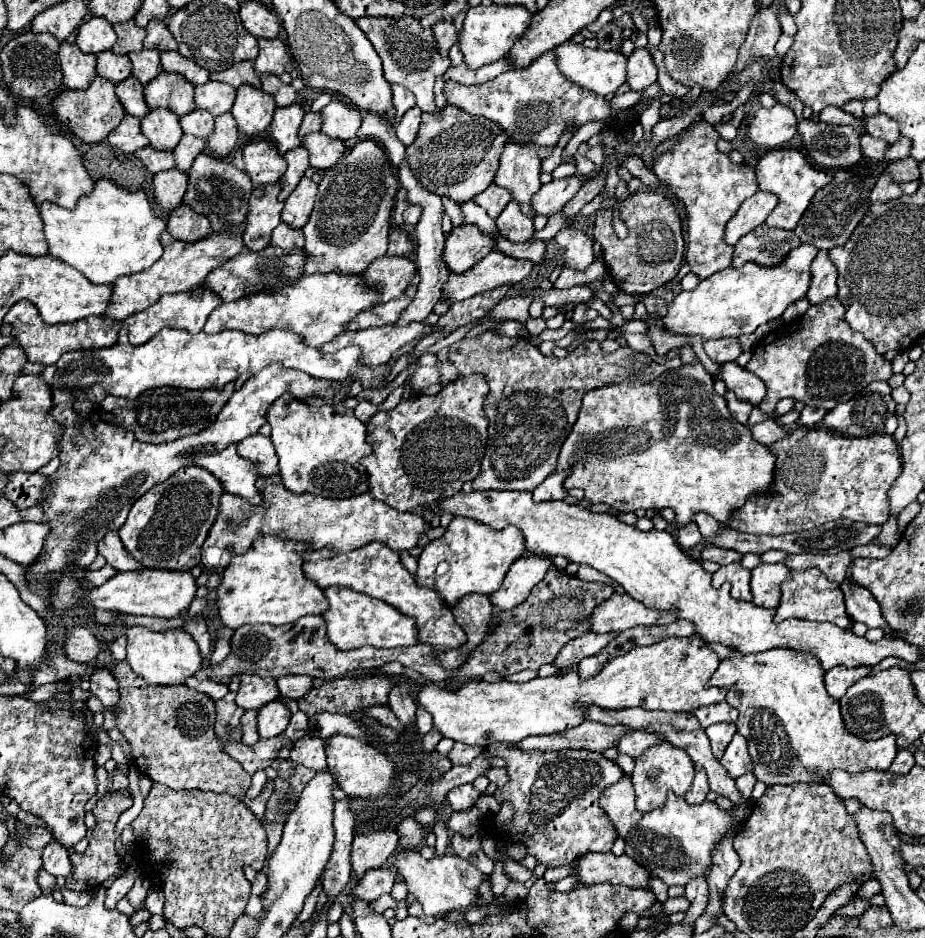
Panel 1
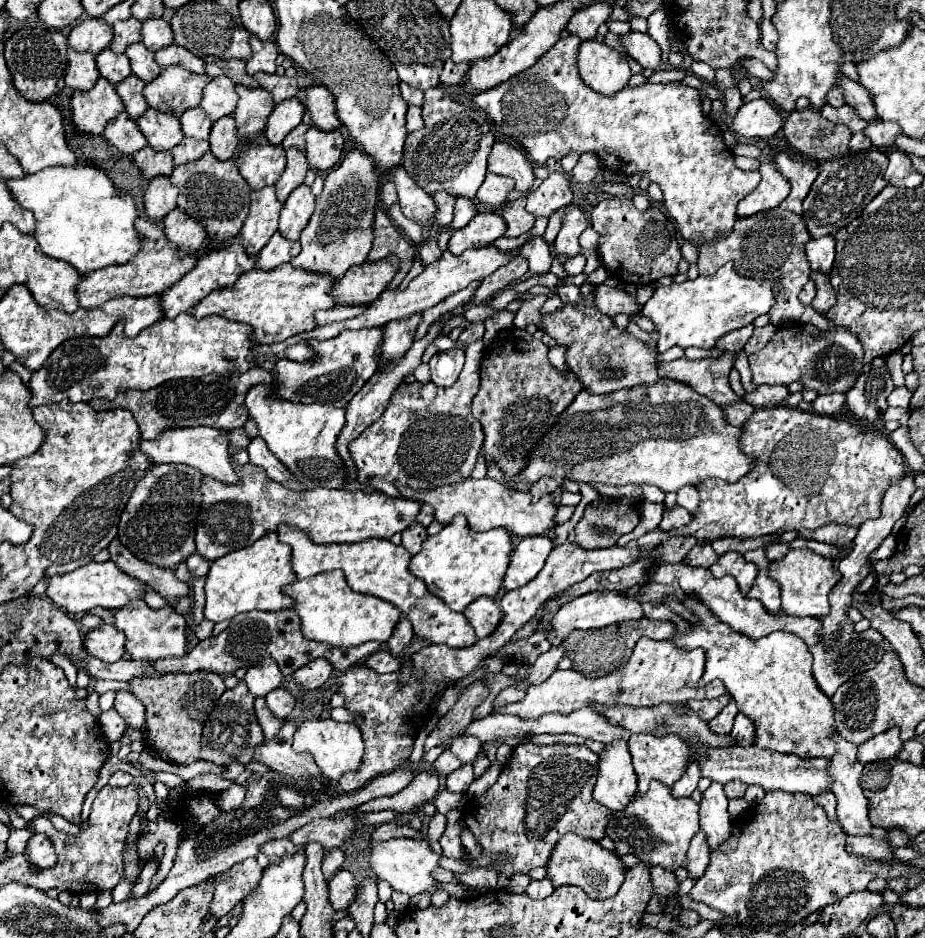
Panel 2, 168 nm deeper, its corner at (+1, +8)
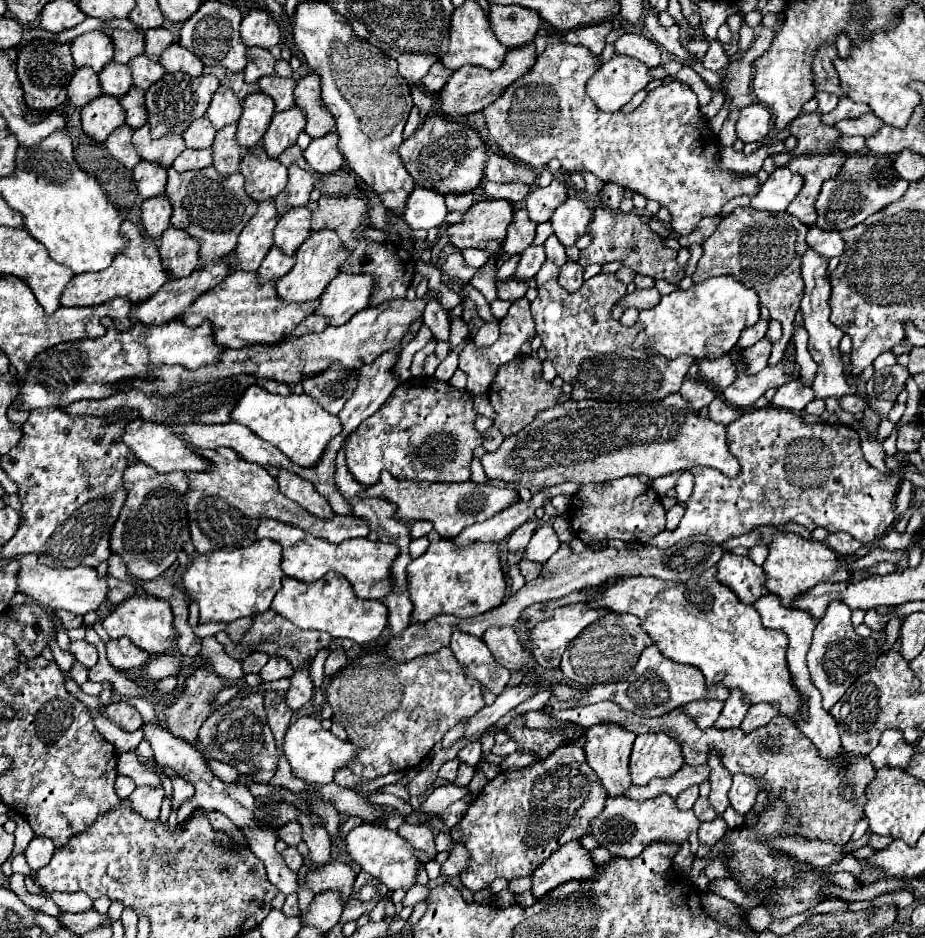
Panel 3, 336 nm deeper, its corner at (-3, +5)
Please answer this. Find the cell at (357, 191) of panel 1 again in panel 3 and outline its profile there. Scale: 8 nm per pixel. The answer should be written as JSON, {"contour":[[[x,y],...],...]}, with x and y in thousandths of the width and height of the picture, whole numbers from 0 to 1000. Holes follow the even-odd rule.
{"contour":[[[350,243],[346,247],[337,247],[329,260],[322,264],[320,269],[320,281],[318,286],[303,296],[301,301],[301,316],[309,322],[333,322],[333,320],[342,320],[352,305],[368,292],[368,284],[372,281],[372,277],[376,277],[381,273],[381,269],[365,258],[365,249],[357,243]]]}

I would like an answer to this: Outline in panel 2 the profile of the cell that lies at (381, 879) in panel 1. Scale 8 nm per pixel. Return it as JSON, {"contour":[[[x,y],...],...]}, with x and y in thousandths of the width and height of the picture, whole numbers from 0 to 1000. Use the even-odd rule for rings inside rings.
{"contour":[[[368,926],[357,939],[355,939],[355,948],[357,948],[357,963],[361,967],[361,971],[370,971],[374,969],[385,952],[385,937],[381,935],[381,931]]]}

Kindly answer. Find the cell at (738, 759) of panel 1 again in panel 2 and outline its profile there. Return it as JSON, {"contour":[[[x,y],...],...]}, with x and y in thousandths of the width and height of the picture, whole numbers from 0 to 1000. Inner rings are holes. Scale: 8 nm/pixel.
{"contour":[[[798,760],[789,784],[791,784],[791,788],[794,788],[800,796],[809,796],[809,794],[813,794],[815,779],[817,779],[817,775],[813,773],[813,767],[806,764],[804,760]]]}

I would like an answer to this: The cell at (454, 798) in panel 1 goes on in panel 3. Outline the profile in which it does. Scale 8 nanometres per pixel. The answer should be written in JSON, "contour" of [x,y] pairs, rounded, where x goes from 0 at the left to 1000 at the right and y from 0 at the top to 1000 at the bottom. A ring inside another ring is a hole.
{"contour":[[[497,814],[497,819],[495,819],[495,829],[491,832],[491,836],[497,838],[497,840],[502,840],[502,838],[508,836],[508,832],[512,829],[512,825],[515,825],[515,819],[510,819],[510,817],[506,817],[506,814]]]}

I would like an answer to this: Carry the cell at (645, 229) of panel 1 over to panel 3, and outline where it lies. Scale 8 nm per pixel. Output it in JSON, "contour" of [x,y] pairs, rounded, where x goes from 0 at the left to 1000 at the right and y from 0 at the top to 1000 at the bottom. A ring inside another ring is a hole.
{"contour":[[[644,222],[640,237],[636,241],[640,252],[640,260],[627,269],[627,281],[657,281],[657,279],[672,279],[672,284],[683,286],[688,292],[716,296],[720,301],[733,303],[739,296],[739,286],[731,281],[731,267],[718,260],[718,252],[705,247],[701,239],[690,228],[675,228],[670,224],[659,222]]]}

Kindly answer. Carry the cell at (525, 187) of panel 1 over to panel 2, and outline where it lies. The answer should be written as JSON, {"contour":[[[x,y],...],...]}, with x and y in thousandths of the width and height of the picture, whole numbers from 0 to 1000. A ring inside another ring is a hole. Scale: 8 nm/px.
{"contour":[[[536,152],[532,157],[532,163],[528,167],[528,184],[554,189],[560,204],[571,204],[577,195],[575,174],[562,159],[554,157],[551,152]]]}

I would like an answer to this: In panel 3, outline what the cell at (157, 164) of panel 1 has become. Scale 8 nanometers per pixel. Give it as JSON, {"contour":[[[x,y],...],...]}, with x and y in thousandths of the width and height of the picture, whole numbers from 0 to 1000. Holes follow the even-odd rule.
{"contour":[[[151,171],[151,175],[145,179],[145,192],[147,192],[149,205],[156,213],[177,207],[179,192],[182,192],[179,183],[182,181],[175,175],[164,175],[160,171]]]}

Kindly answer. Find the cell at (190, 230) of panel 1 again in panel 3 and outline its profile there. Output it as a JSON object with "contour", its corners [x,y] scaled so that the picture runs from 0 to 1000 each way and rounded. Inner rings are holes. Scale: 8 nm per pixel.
{"contour":[[[184,241],[173,254],[173,273],[182,292],[197,296],[208,292],[216,281],[216,260],[203,247]]]}

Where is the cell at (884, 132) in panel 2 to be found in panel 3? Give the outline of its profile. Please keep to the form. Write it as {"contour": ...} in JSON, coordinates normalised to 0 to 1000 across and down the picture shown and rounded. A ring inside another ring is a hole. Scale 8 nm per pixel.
{"contour":[[[943,119],[925,128],[910,128],[908,132],[904,132],[904,136],[917,145],[945,145],[954,134],[956,130],[949,124],[945,124]]]}

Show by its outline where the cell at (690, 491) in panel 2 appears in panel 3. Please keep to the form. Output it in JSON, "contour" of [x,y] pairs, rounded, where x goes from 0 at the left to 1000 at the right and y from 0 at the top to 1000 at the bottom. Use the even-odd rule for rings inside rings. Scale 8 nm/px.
{"contour":[[[739,503],[733,512],[733,518],[731,518],[731,525],[733,525],[733,535],[742,537],[742,533],[746,531],[748,527],[748,518],[750,518],[750,507],[746,503]]]}

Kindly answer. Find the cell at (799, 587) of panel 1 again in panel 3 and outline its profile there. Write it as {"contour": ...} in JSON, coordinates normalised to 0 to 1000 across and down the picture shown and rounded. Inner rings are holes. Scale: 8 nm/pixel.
{"contour":[[[843,569],[839,576],[832,580],[832,591],[826,599],[826,610],[828,610],[828,627],[830,631],[843,635],[845,644],[850,648],[856,648],[856,642],[878,629],[884,620],[912,620],[919,616],[919,610],[910,606],[906,593],[902,586],[897,586],[889,578],[880,576],[867,576],[861,569]]]}

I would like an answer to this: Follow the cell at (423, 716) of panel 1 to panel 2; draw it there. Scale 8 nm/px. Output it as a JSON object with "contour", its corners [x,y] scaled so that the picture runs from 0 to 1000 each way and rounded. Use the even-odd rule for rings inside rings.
{"contour":[[[303,560],[301,575],[316,583],[314,600],[322,617],[331,617],[348,609],[370,607],[374,613],[374,622],[381,630],[415,639],[428,645],[435,654],[439,654],[452,679],[465,681],[467,686],[480,686],[491,692],[508,690],[517,683],[504,658],[499,654],[489,651],[480,641],[465,634],[458,619],[454,619],[441,609],[443,590],[435,581],[426,581],[419,575],[398,575],[381,581],[342,581],[339,577],[333,577],[331,568],[324,568],[324,564],[316,564],[316,560]]]}

